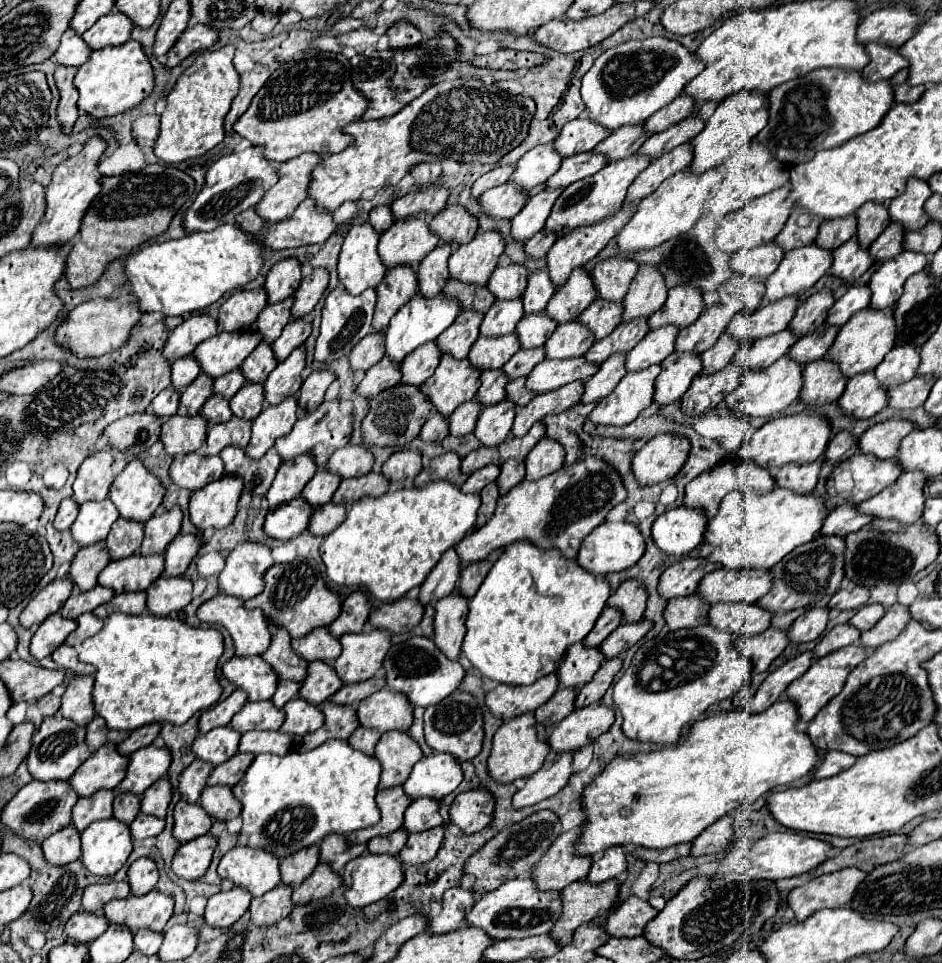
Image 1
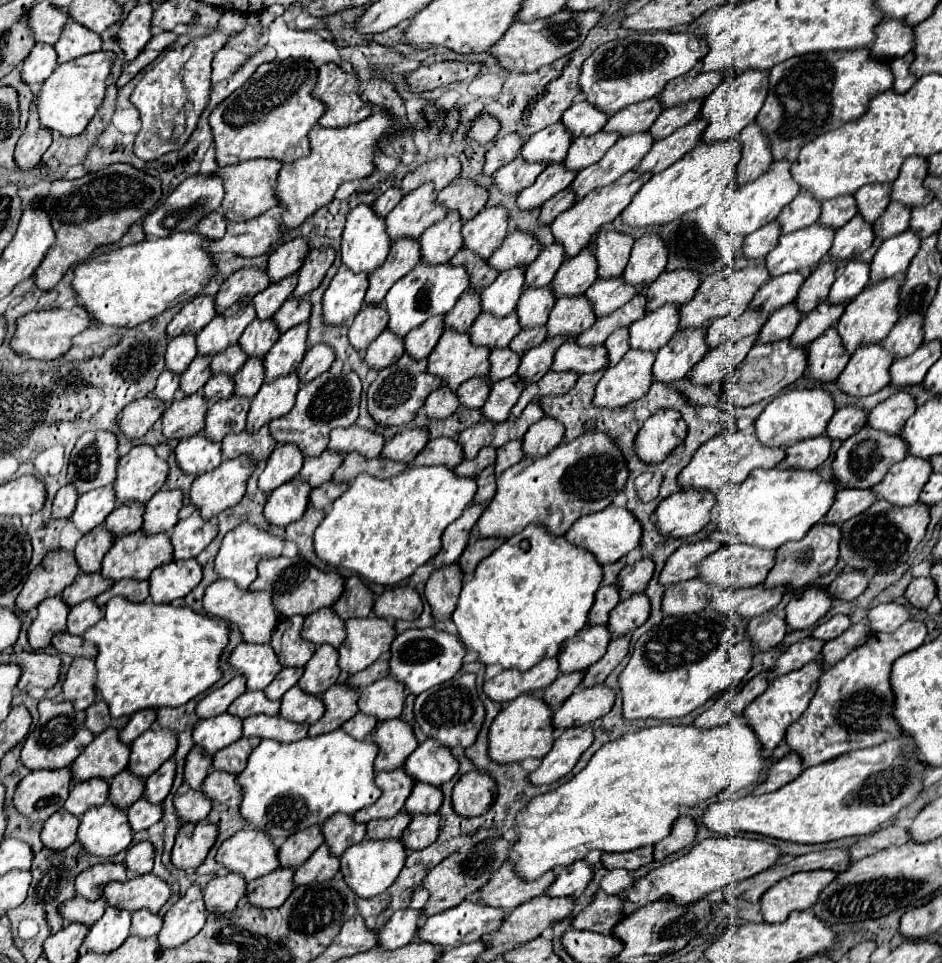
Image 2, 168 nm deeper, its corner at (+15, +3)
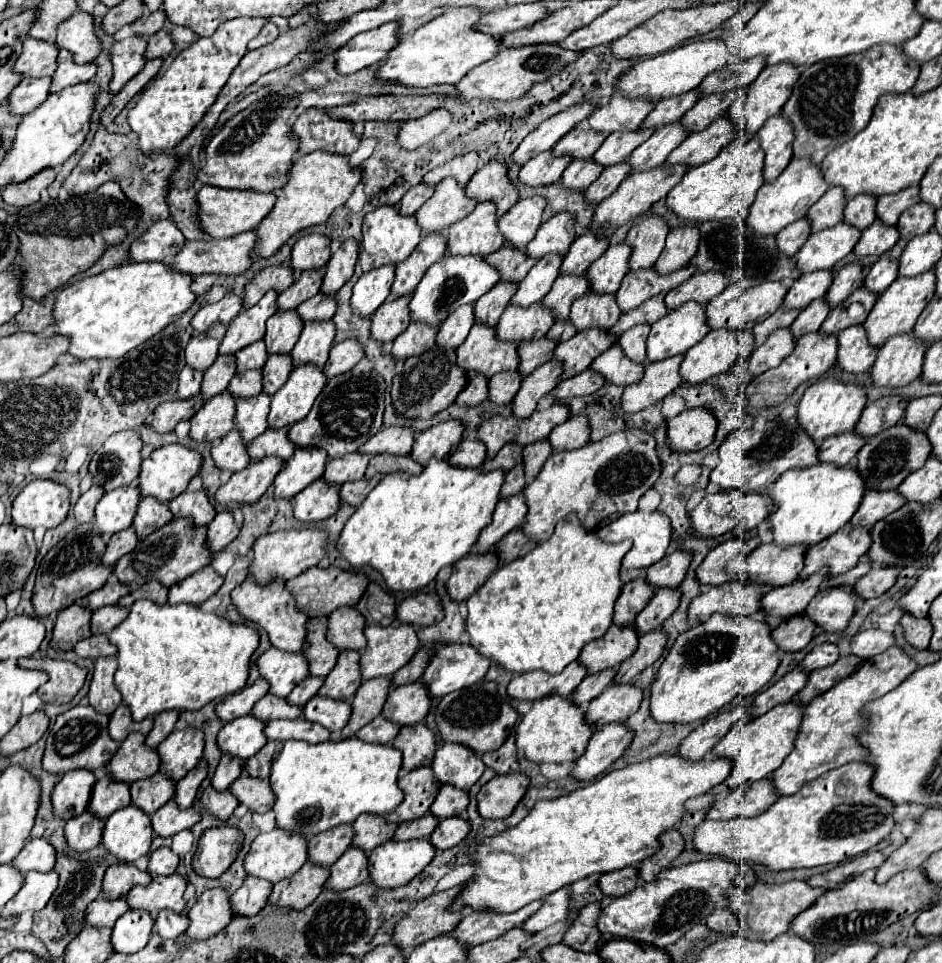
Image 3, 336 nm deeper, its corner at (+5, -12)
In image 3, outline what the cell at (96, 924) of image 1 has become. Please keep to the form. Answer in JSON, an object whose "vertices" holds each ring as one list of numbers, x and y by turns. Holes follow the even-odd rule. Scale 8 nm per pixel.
{"vertices":[[95,899,91,907,85,911,85,925,89,927,113,927,115,921,127,911,125,899,115,899,115,901,105,901,105,899]]}

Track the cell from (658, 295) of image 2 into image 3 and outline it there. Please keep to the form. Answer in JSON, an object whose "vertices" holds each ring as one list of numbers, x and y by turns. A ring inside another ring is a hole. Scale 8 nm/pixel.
{"vertices":[[709,271,707,275,695,273,691,279,681,283,675,291,669,291,665,295,665,305,669,311,675,311,675,307,681,307,683,303,695,301,699,305,707,305,713,297,717,297,725,287,729,279,725,275]]}

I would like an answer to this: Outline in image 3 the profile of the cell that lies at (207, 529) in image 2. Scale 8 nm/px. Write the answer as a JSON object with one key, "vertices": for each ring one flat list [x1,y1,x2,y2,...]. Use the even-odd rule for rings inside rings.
{"vertices":[[221,511,215,515,215,519,207,525,207,549,209,555,215,555,223,551,239,533,239,527,233,525,233,513,231,511]]}

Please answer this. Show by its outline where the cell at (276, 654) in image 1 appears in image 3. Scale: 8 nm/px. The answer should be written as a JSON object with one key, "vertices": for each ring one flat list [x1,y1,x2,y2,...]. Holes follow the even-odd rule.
{"vertices":[[315,617,307,621,307,637,301,647,301,653,305,655,309,663,309,675,325,677,337,663,339,651,331,647,325,639,327,631,327,617]]}

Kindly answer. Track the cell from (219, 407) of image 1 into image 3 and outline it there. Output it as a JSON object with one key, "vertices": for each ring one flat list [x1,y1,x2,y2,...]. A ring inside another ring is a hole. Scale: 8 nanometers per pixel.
{"vertices":[[243,371,237,373,227,389,237,401,251,399,261,393,261,371]]}

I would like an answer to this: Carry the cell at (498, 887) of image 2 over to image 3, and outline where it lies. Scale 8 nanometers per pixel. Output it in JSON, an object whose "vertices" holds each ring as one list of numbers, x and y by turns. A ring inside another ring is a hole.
{"vertices":[[543,901,529,903,527,907,521,907,515,913,495,913,493,909,473,911,471,915,465,915,461,923,455,927,453,935,455,939,467,943,467,945,479,945,491,939,497,939,499,935,507,933,513,927,523,925,539,907]]}

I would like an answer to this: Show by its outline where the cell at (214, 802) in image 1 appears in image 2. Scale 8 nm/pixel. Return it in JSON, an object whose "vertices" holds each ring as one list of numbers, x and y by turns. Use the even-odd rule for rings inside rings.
{"vertices":[[213,770,205,778,201,790,211,800,219,800,221,804,227,804,229,808,239,808,241,804,241,788,237,788,237,774]]}

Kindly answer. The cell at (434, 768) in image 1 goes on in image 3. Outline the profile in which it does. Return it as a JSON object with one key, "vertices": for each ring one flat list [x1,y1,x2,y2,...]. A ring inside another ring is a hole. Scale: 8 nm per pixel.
{"vertices":[[441,745,435,751,431,769,441,784,450,784,457,789,469,789,483,773,483,761,479,755,463,745]]}

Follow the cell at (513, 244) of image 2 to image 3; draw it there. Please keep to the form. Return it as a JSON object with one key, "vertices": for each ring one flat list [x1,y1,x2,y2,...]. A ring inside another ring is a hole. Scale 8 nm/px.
{"vertices":[[559,213,549,221,541,223,535,239,525,247,525,253,533,259,541,259,551,253,565,255,573,239,575,239,573,217,569,213]]}

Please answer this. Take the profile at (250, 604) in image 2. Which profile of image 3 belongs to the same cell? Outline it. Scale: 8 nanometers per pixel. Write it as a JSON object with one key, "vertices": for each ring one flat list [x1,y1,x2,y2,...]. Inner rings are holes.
{"vertices":[[245,579,239,587,233,589,231,599,233,599,233,605,235,605,237,613,243,619,253,621,261,629,267,631,269,641,271,641,273,647,277,647,281,651,289,651,289,653,299,651,299,647,303,645,303,639,305,639,307,615,303,615,295,609,295,599,285,589,285,583,271,583,271,587,259,587,259,585,251,583,251,579]]}

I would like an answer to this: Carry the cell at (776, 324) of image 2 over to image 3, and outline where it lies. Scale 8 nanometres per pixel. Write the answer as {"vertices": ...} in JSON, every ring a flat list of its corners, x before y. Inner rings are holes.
{"vertices":[[823,297,821,299,815,299,811,305,807,305,799,313,799,317,795,319,795,323,789,327,791,333,793,333,793,339,797,341,805,333,819,331,821,323,827,319,827,315,829,315,829,305,825,303,825,299]]}

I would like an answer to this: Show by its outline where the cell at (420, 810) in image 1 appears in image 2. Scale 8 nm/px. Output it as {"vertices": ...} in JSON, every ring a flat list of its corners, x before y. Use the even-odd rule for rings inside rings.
{"vertices":[[415,784,409,800,405,802,405,812,409,814,433,814,443,804,443,790,429,788,429,784]]}

